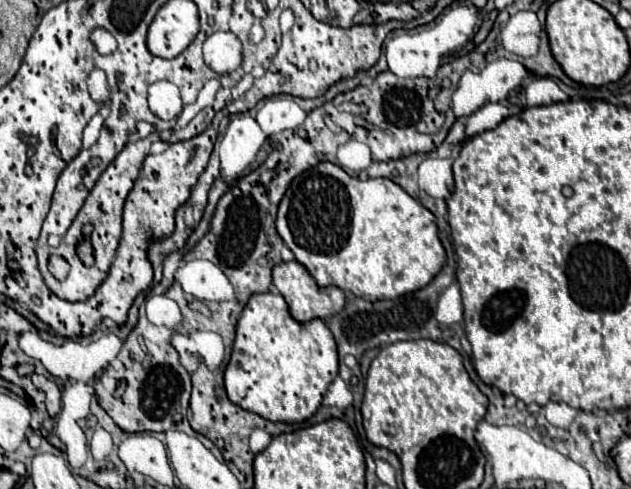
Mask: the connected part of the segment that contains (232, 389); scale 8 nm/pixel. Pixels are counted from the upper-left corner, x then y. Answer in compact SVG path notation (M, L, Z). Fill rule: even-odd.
M251 295L237 321L231 359L225 367L225 389L235 405L269 421L301 423L317 411L337 373L335 339L321 319L299 323L289 315L281 295Z

